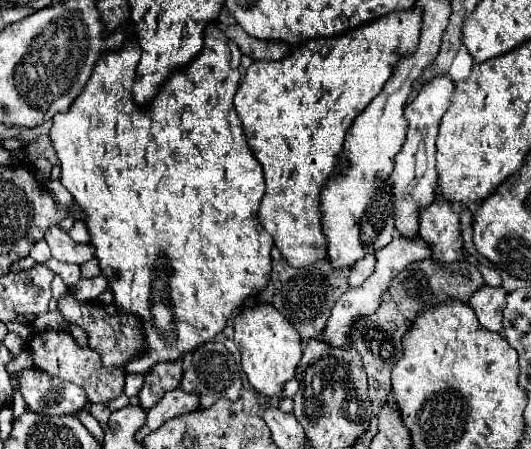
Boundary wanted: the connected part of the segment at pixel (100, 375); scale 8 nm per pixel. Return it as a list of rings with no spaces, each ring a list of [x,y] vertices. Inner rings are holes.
[[[45,330],[45,332],[33,334],[27,340],[27,346],[33,350],[35,366],[39,370],[47,372],[53,378],[61,378],[61,380],[67,380],[67,382],[73,382],[73,384],[81,386],[87,394],[89,404],[95,404],[95,402],[107,404],[109,400],[117,398],[123,392],[125,370],[115,370],[115,368],[101,366],[99,354],[91,348],[81,348],[67,330]]]

